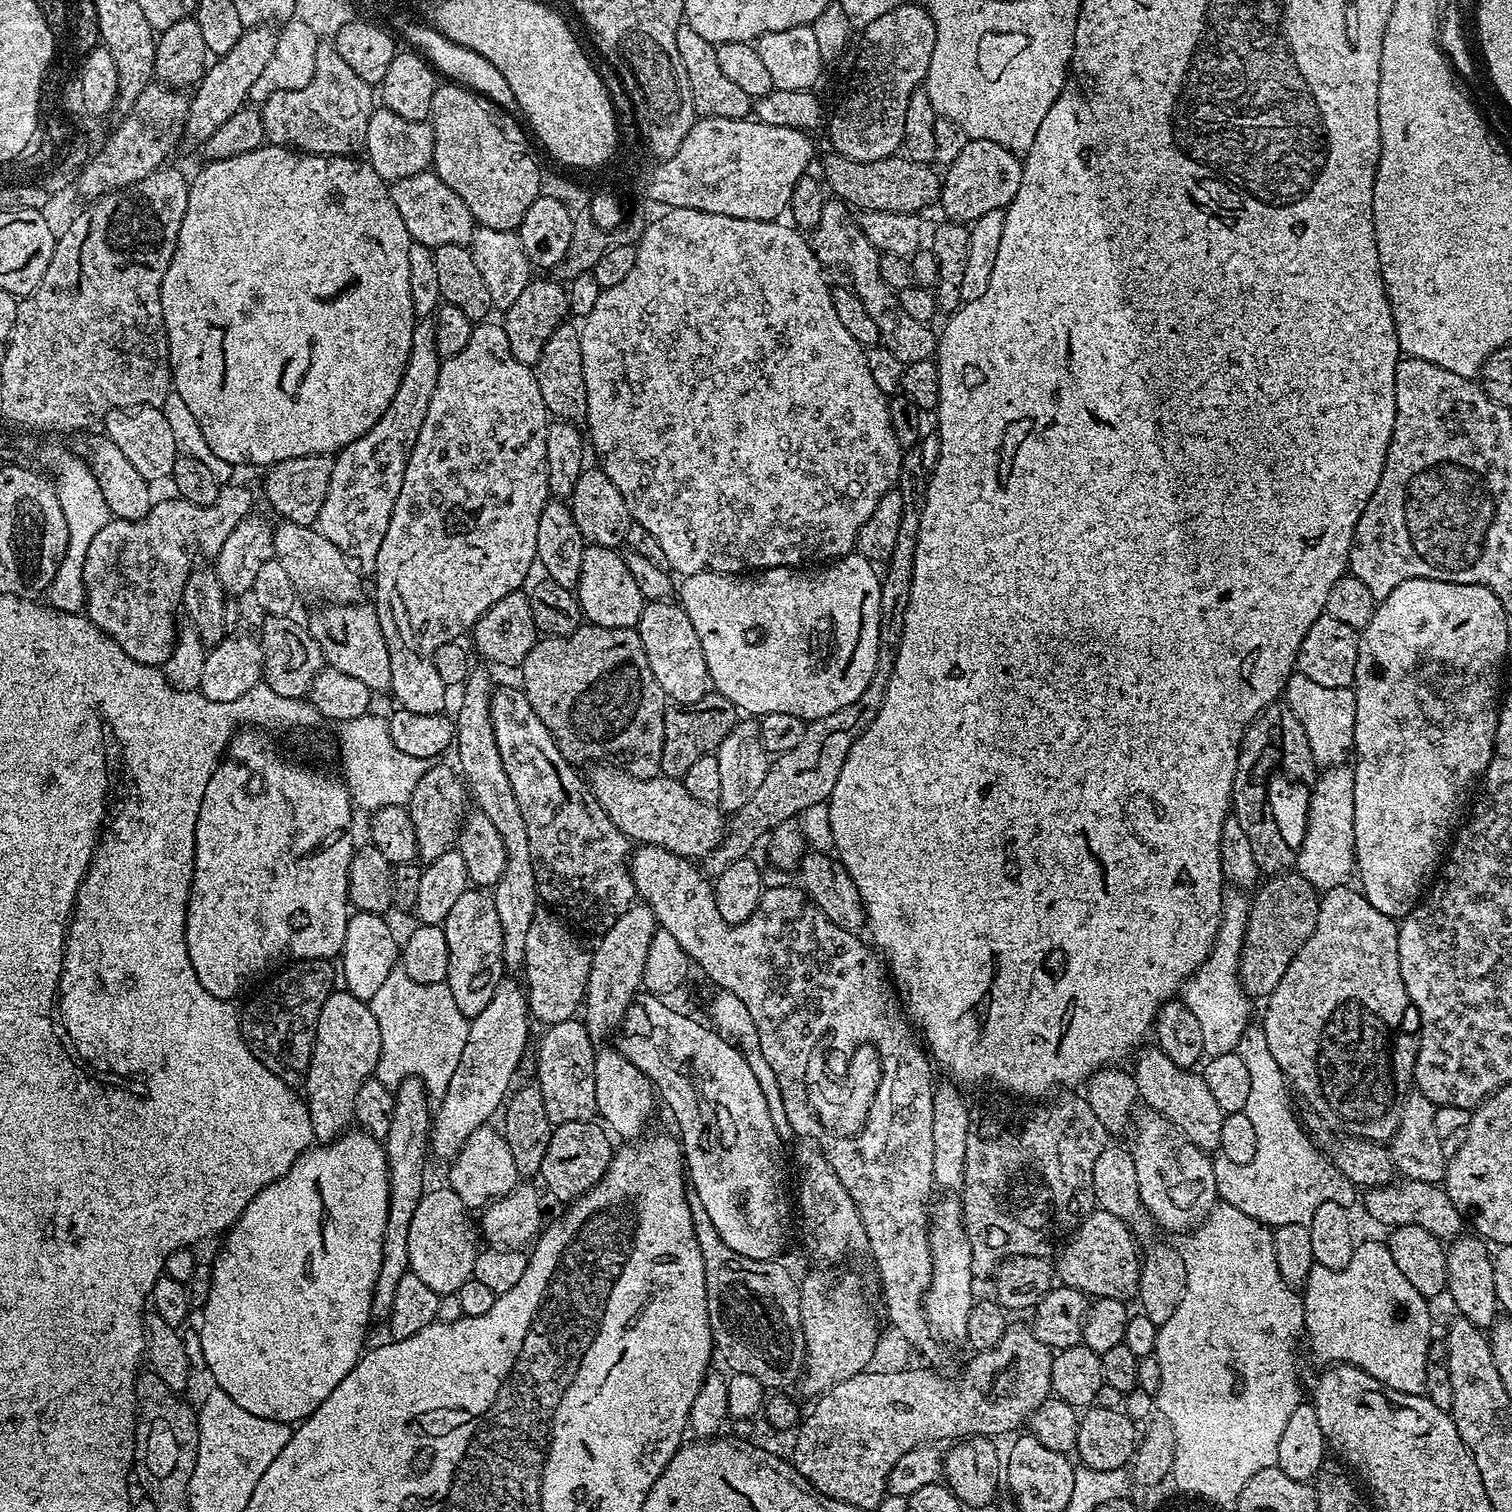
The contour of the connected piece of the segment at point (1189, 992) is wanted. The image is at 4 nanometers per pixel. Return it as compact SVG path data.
M1232 890L1225 895L1224 919L1220 921L1214 946L1206 962L1202 962L1202 966L1184 983L1182 989L1182 1001L1198 1018L1203 1035L1204 1056L1208 1058L1235 1052L1242 1032L1253 1019L1253 1001L1240 985L1239 973L1240 955L1244 949L1244 935L1248 926L1249 903L1249 897L1243 891Z

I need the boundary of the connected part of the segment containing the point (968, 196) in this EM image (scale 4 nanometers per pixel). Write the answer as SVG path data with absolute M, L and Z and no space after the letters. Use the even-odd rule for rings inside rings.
M968 140L962 146L962 154L947 165L945 172L948 173L943 173L938 207L952 222L971 222L995 208L1007 209L1018 194L1018 186L1022 186L1023 169L1021 157L1006 150L1006 146L998 146L998 142Z

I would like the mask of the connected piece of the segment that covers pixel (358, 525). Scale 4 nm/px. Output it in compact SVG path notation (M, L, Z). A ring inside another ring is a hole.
M428 318L421 319L414 338L410 338L410 358L402 382L398 382L394 402L386 406L386 414L362 438L335 453L334 474L330 474L330 490L326 490L326 502L322 502L318 530L361 569L375 569L386 526L390 526L394 514L394 502L398 502L402 490L406 462L414 450L414 442L418 442L422 422L426 422L426 410L430 410L430 398L438 386L441 363L434 346L434 323Z

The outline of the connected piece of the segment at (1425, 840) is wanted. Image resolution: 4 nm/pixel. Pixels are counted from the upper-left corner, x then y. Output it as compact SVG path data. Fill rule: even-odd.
M1410 578L1402 586L1394 586L1384 600L1377 603L1370 622L1359 633L1358 662L1354 666L1356 679L1356 713L1354 714L1354 756L1360 759L1354 764L1354 846L1356 847L1355 871L1360 876L1359 891L1382 914L1393 918L1403 918L1416 907L1425 895L1426 889L1433 883L1442 857L1458 828L1456 815L1472 787L1477 787L1484 771L1490 766L1490 758L1496 745L1496 731L1500 721L1502 687L1500 671L1504 668L1504 659L1508 656L1508 620L1504 604L1486 586L1477 584L1451 584L1430 578Z

